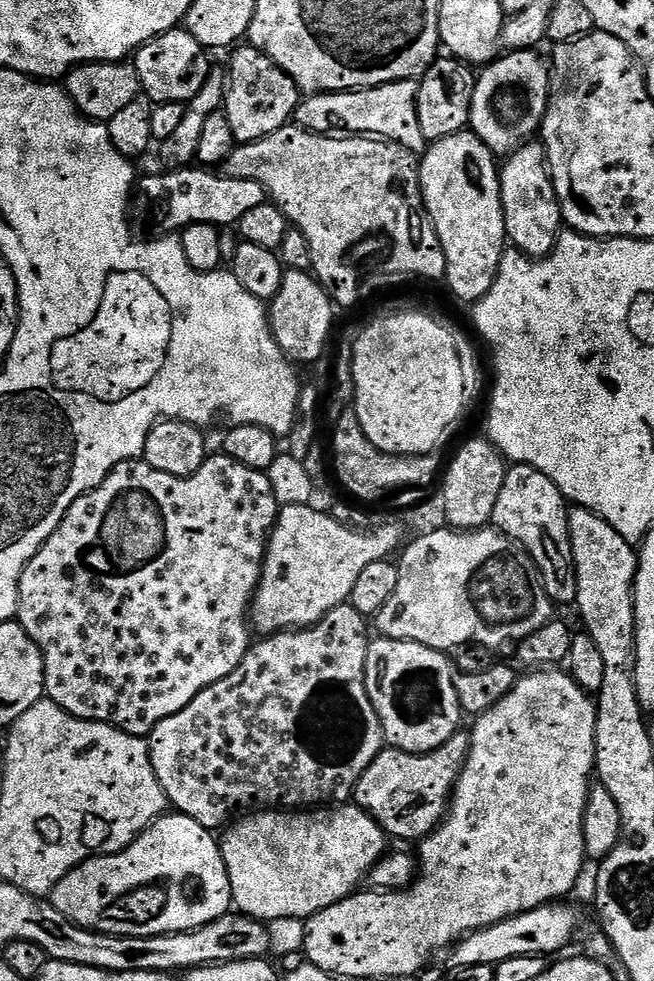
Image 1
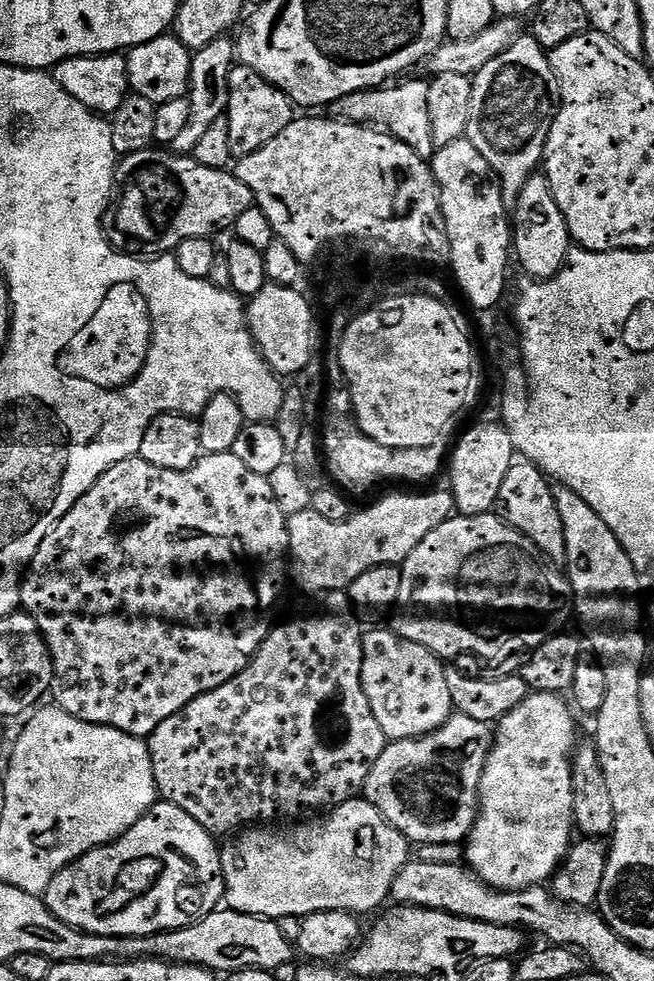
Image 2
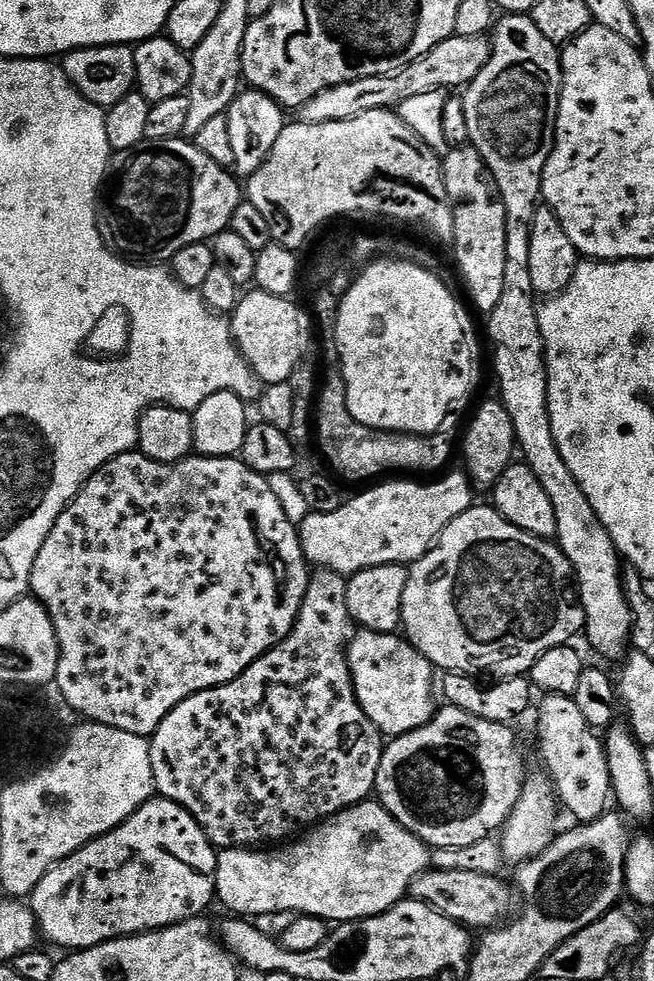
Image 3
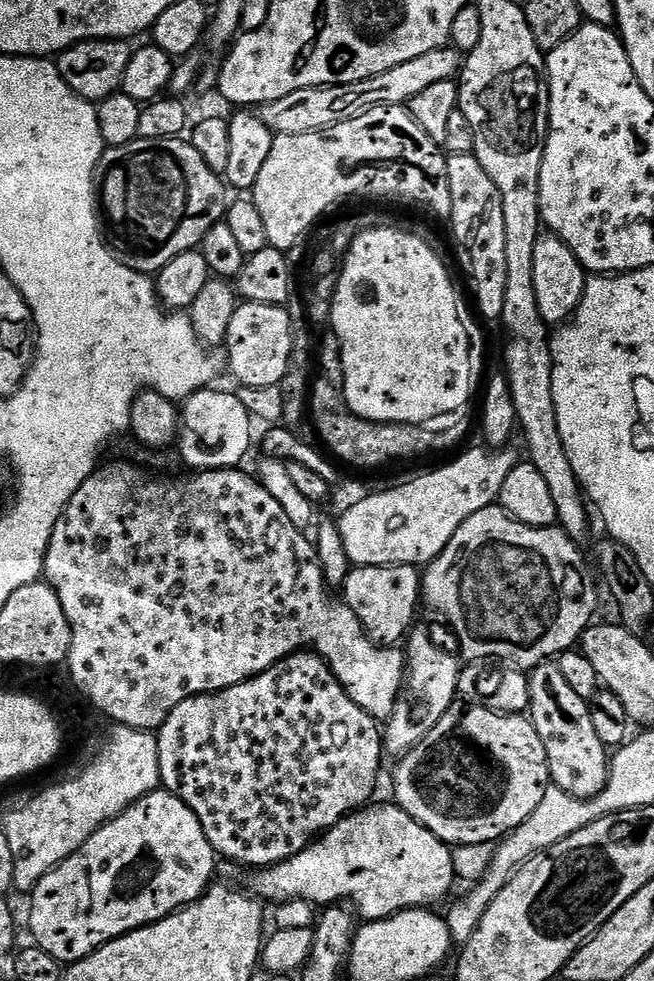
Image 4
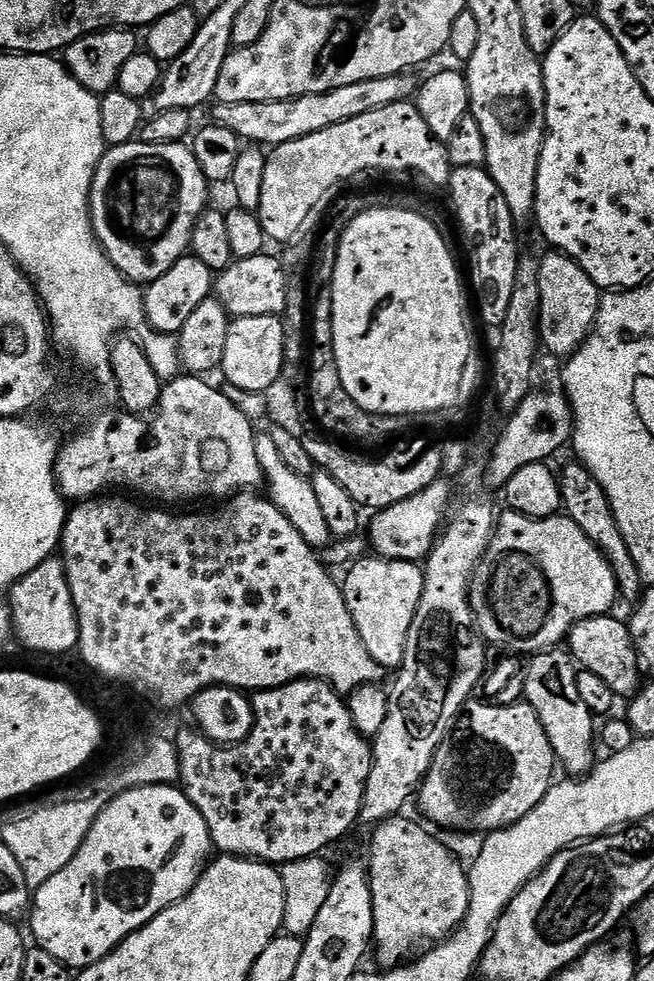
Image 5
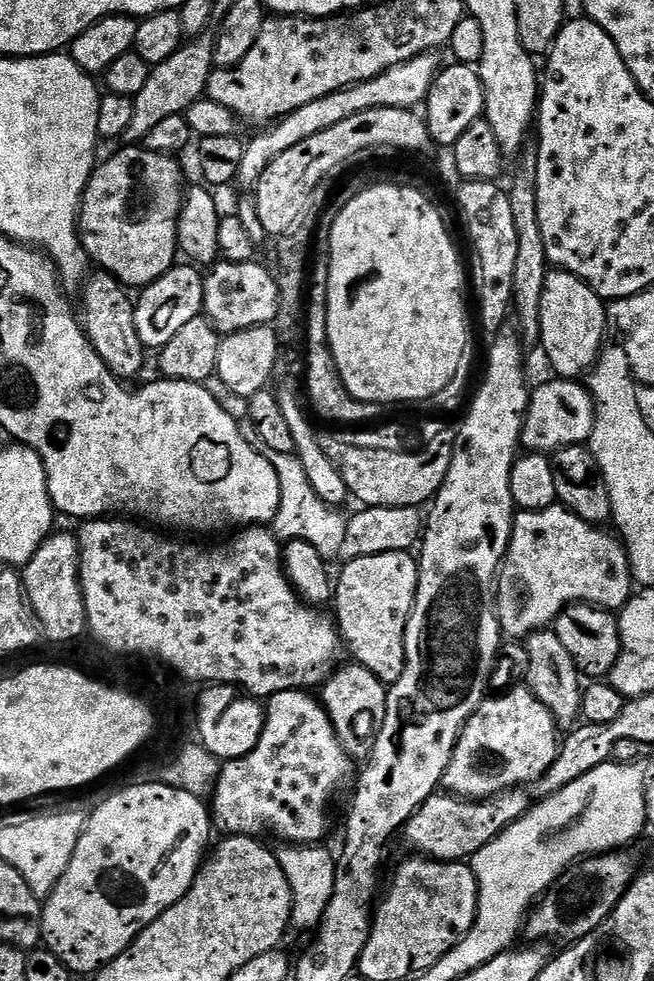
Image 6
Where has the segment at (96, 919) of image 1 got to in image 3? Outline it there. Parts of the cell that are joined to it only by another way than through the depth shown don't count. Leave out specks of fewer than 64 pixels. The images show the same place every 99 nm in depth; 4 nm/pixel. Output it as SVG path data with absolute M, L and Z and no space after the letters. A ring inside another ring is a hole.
M153 798L145 804L126 822L122 822L114 830L106 835L99 836L97 840L91 840L86 846L82 846L74 854L66 859L59 860L47 874L38 882L38 886L31 894L30 907L36 916L39 931L52 944L57 944L64 950L79 950L81 948L93 948L99 944L105 944L108 940L118 940L121 936L138 936L141 932L155 932L157 928L170 928L173 924L181 924L183 920L195 920L203 917L204 912L211 904L214 904L216 895L216 857L217 849L206 838L206 834L198 826L198 822L182 806L178 806L172 800Z

